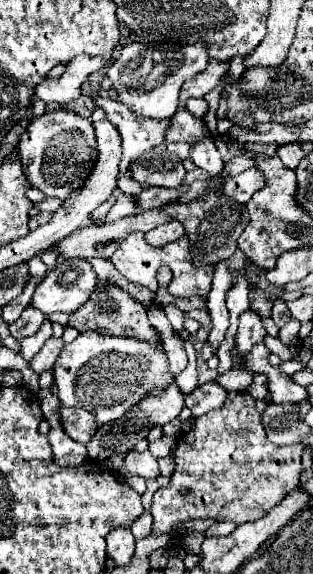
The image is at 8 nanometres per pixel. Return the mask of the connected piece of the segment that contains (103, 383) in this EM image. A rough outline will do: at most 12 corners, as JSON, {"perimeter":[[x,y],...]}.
{"perimeter":[[79,334],[55,362],[61,404],[97,424],[173,382],[163,348]]}

